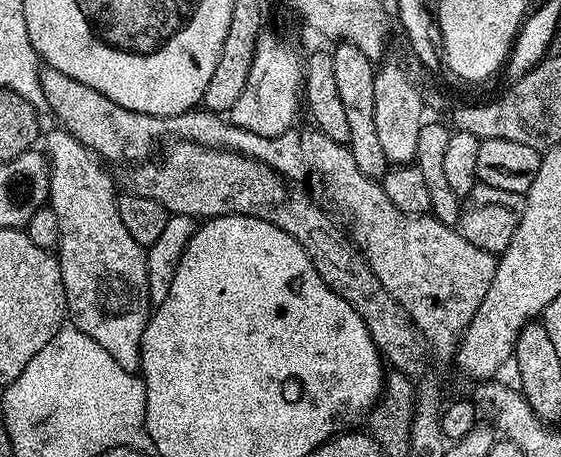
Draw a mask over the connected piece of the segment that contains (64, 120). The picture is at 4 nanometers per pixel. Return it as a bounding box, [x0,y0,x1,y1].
[40,66,497,360]

